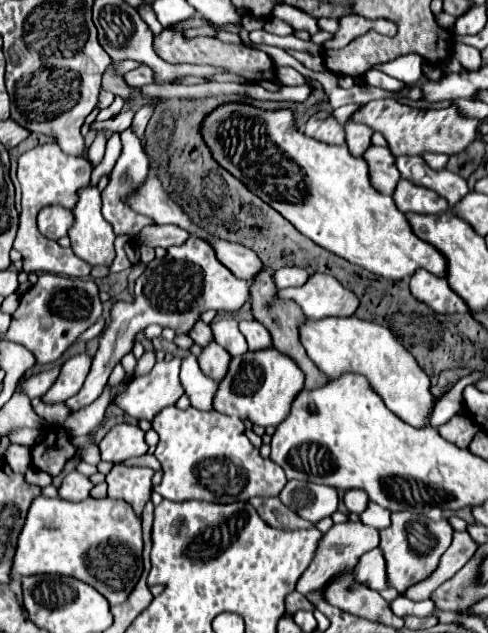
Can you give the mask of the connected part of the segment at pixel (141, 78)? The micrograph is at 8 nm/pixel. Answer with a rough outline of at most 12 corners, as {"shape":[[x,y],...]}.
{"shape":[[138,66],[126,74],[130,86],[146,86],[154,82],[154,70]]}

